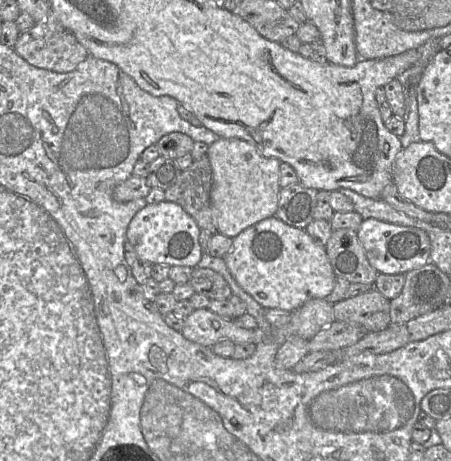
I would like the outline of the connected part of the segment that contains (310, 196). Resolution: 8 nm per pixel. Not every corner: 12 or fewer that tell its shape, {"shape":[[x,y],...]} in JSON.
{"shape":[[281,188],[275,217],[305,230],[314,220],[318,191]]}

